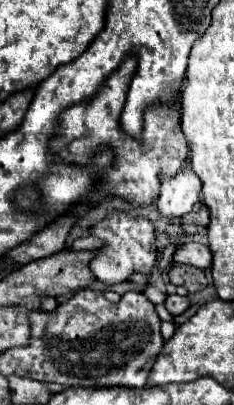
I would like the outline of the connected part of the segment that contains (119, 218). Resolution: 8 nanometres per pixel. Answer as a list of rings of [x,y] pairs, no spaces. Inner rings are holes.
[[[114,212],[108,220],[100,222],[92,228],[92,234],[96,238],[102,238],[106,242],[104,248],[98,250],[98,256],[90,262],[90,270],[94,276],[104,282],[106,286],[126,282],[132,272],[150,274],[154,262],[156,262],[156,244],[154,244],[154,224],[150,220],[142,218],[130,218],[122,212]]]

